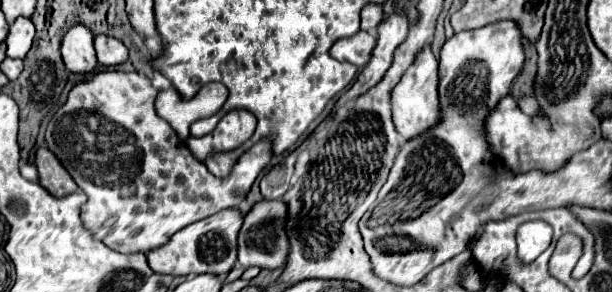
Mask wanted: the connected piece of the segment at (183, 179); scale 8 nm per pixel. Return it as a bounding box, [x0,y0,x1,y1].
[45,71,271,253]

